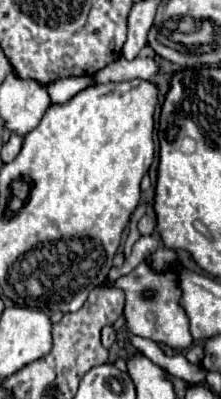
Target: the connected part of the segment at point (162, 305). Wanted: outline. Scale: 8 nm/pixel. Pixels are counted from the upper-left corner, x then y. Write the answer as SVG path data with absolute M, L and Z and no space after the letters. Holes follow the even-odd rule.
M141 262L133 272L121 276L113 284L115 288L121 288L125 292L125 322L131 334L149 338L157 344L167 344L171 348L187 348L191 346L193 338L189 332L189 318L181 306L181 288L179 288L179 276L175 270L167 272L155 272L149 262ZM153 290L155 298L145 300L141 298L141 292Z

